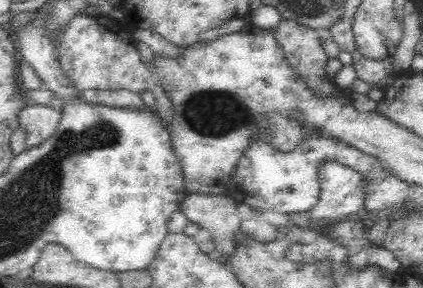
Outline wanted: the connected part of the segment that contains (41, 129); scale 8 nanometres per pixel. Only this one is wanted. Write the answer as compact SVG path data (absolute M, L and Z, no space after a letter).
M29 103L25 109L19 111L19 127L25 129L27 133L25 139L27 151L31 147L39 147L43 141L55 135L61 123L61 113L63 109L53 109L51 105L37 105L37 103Z

